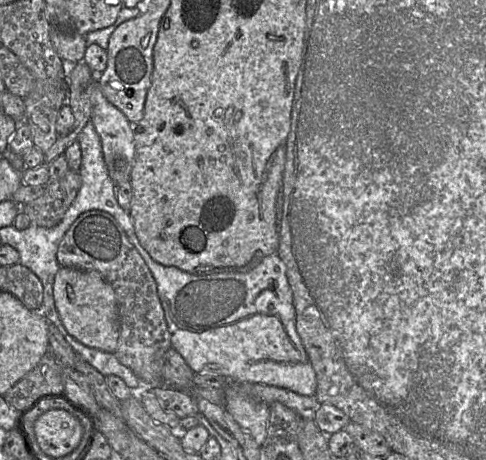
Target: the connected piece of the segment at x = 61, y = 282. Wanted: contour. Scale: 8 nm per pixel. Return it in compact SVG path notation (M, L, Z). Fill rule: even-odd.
M62 266L54 278L53 294L59 317L71 336L90 348L115 353L120 335L116 295L99 272Z

